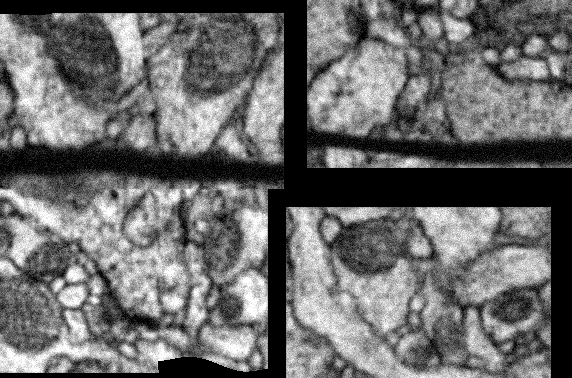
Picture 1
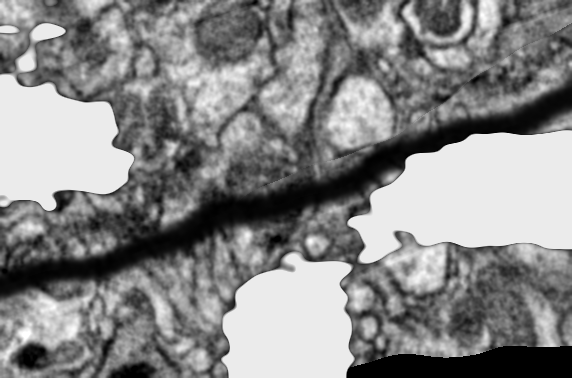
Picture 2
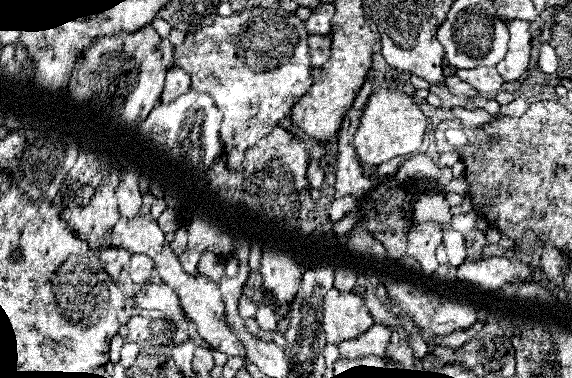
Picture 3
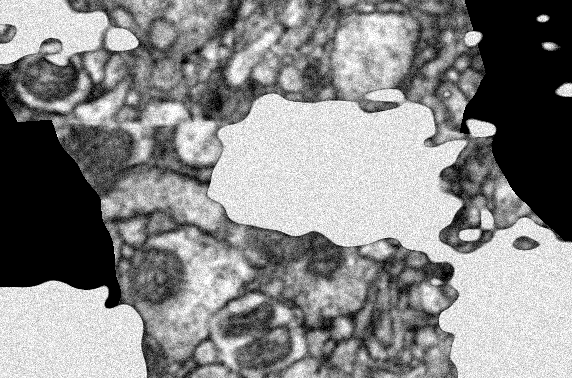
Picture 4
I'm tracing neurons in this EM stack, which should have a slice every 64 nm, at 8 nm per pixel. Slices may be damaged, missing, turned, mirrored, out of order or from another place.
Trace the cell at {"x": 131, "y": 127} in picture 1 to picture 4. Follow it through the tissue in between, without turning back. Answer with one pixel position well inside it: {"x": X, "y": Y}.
{"x": 309, "y": 370}

